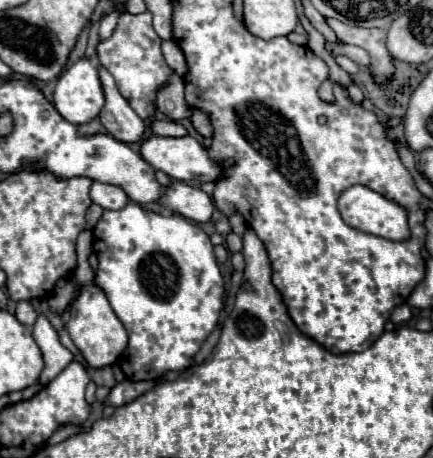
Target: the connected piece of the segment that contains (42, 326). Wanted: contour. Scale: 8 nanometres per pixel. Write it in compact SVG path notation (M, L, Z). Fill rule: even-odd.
M38 314L32 334L44 356L44 370L40 374L40 384L46 386L52 378L56 378L74 360L74 356L68 348L62 346L56 328L50 324L50 320L44 314Z

